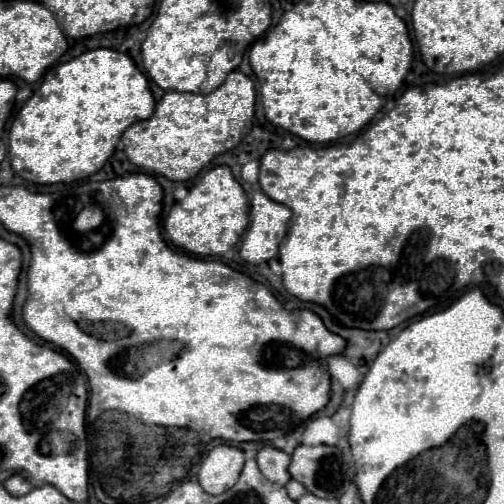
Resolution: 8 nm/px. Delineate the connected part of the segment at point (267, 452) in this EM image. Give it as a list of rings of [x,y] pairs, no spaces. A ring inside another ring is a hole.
[[[265,445],[257,451],[255,461],[259,465],[259,471],[263,473],[263,477],[267,477],[269,481],[275,481],[279,485],[285,485],[291,477],[287,473],[287,465],[289,465],[289,455],[277,447]]]

